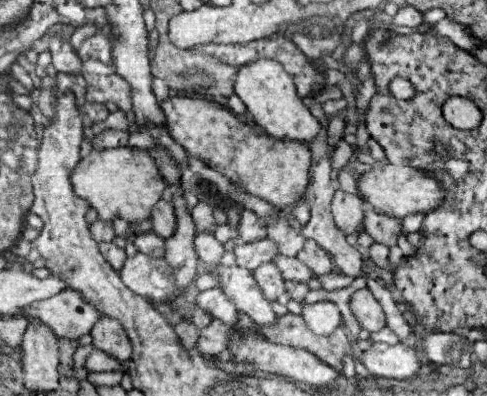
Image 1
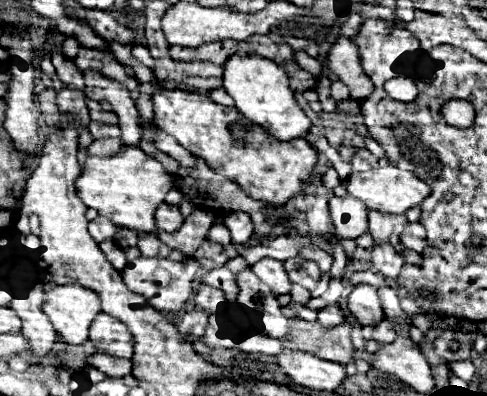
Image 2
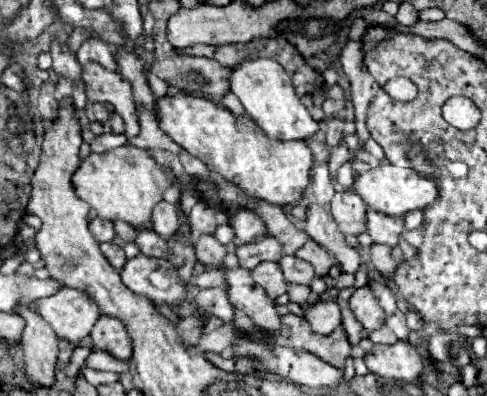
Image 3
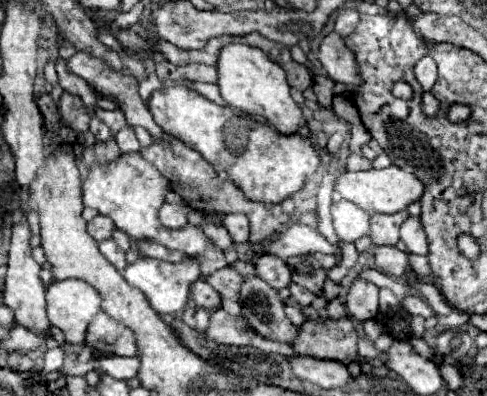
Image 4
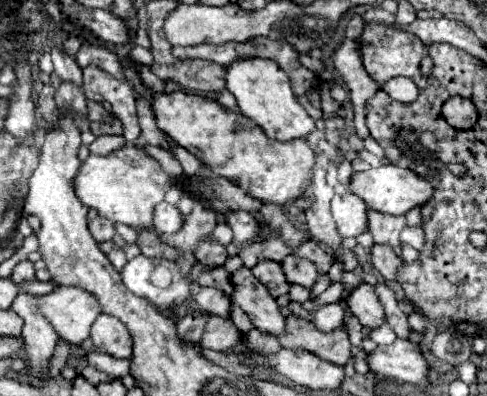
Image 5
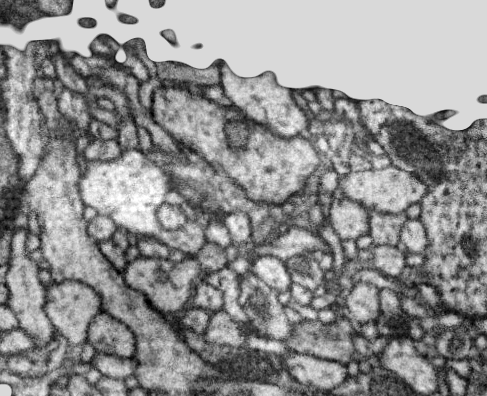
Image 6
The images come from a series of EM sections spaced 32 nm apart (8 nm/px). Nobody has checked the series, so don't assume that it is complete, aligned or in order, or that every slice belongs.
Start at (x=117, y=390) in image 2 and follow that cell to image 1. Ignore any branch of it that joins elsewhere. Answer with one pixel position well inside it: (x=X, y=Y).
(x=115, y=395)

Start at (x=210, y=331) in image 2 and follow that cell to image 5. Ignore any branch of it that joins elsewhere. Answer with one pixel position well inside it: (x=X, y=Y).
(x=220, y=334)

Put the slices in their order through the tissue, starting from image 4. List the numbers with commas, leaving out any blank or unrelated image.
4, 6, 2, 5, 3, 1

